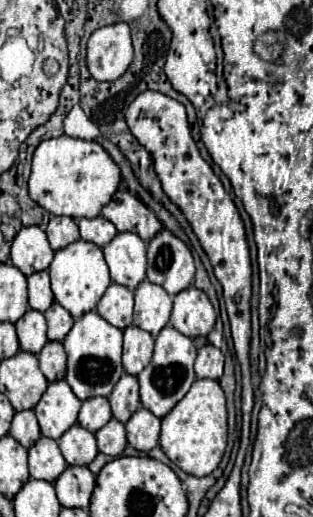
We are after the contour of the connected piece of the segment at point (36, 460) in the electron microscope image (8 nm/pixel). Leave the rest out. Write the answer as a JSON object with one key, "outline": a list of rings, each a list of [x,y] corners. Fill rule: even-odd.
{"outline":[[[40,437],[28,449],[28,463],[30,463],[30,477],[48,483],[54,483],[68,467],[58,449],[58,443],[48,437]]]}

